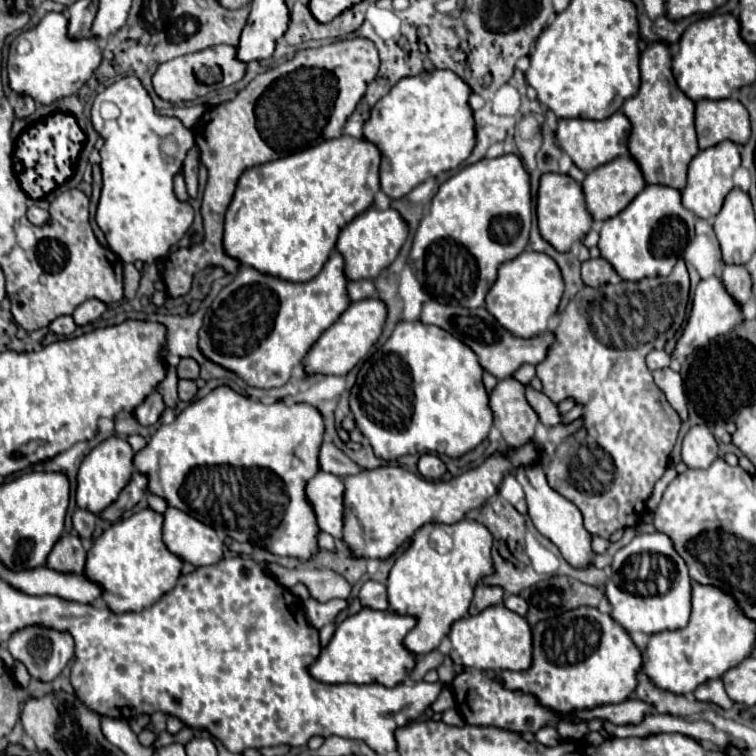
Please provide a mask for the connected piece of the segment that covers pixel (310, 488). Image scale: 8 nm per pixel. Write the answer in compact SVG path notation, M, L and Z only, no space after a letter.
M318 471L306 485L306 497L316 513L318 527L342 541L344 529L344 483L332 473Z

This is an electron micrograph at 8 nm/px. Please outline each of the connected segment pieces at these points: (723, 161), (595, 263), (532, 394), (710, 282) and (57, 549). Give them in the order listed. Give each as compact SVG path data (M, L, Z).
M722 141L714 147L702 149L688 167L688 185L682 191L682 205L700 219L714 219L724 205L724 197L734 187L732 173L738 165L740 165L740 153L732 141Z
M604 257L598 259L588 259L582 263L582 281L588 287L600 287L610 283L610 279L616 275L616 271L612 269L612 265L608 265L608 261L604 261Z
M530 385L526 387L526 397L528 397L528 403L534 407L534 411L538 413L540 421L546 425L546 427L556 427L562 423L562 413L558 411L558 405L552 403L544 393L540 391L534 391Z
M718 277L702 279L696 287L696 293L694 293L690 319L686 323L682 337L678 339L678 345L676 345L672 357L688 357L692 353L692 349L706 345L708 339L714 339L718 335L732 331L734 325L740 325L742 321L744 321L744 313L742 313L740 305L736 305L736 301L732 301L732 297L728 297L728 289L724 289L724 283Z
M68 533L58 539L52 553L48 555L46 565L64 573L82 573L84 557L86 557L86 549L80 537L76 533Z

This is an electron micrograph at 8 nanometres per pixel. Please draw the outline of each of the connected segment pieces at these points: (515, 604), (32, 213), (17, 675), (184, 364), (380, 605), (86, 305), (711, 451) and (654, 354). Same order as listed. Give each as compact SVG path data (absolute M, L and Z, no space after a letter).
M510 595L506 601L504 601L504 607L518 613L520 617L526 617L528 612L528 602L524 601L520 595Z
M30 203L26 217L28 217L30 223L34 223L34 225L44 225L44 223L48 221L48 211L44 211L44 209L40 209L40 207L36 207L36 205Z
M16 661L13 665L12 675L16 683L22 687L27 687L31 681L31 675L29 674L28 670L18 661Z
M180 359L178 367L176 367L176 373L178 373L180 379L198 379L200 367L192 359Z
M366 581L360 589L360 603L362 607L370 607L370 609L378 609L378 611L386 611L388 609L388 591L384 583L378 581Z
M90 299L90 301L84 301L82 305L76 307L76 311L72 313L72 319L76 321L76 325L86 325L86 323L92 323L96 321L102 313L104 313L106 305L98 299Z
M694 425L682 443L682 461L692 469L706 469L718 457L718 445L706 425Z
M650 351L648 357L646 357L646 365L648 365L650 371L668 367L668 363L670 363L670 355L666 351Z

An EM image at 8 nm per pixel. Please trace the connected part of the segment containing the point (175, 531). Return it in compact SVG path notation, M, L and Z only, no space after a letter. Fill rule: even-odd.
M172 507L164 513L164 541L172 553L196 567L214 565L224 555L222 538L211 525Z

